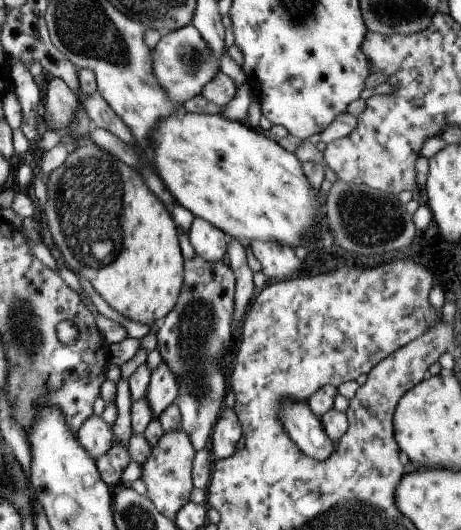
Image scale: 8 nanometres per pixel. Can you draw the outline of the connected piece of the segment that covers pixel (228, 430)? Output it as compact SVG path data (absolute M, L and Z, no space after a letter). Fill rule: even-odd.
M222 407L208 440L212 462L228 458L236 452L236 442L240 440L240 436L241 426L235 412Z

